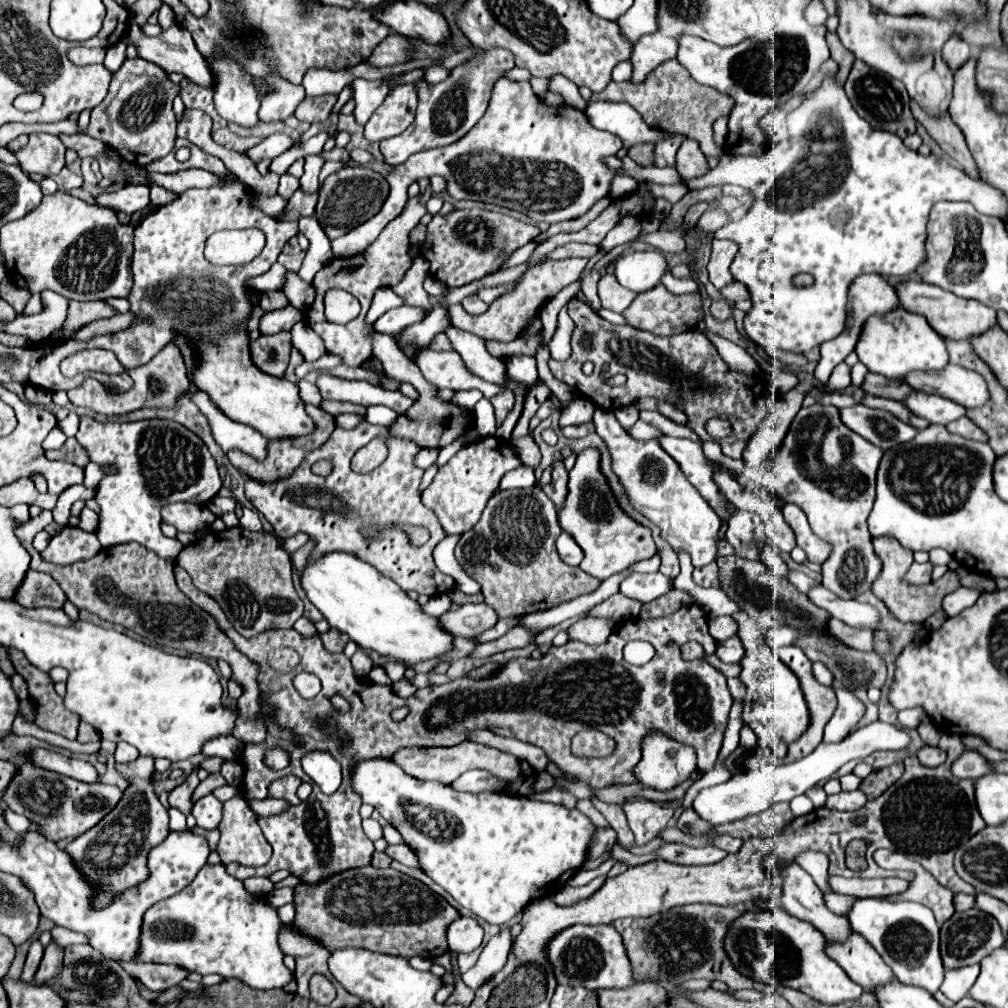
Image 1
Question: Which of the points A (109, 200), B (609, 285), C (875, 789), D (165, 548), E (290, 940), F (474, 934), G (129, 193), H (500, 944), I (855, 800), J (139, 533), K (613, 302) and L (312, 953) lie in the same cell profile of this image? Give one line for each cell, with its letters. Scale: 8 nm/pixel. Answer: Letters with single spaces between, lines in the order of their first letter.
A G
B K
C
D J
E L
F
H
I

